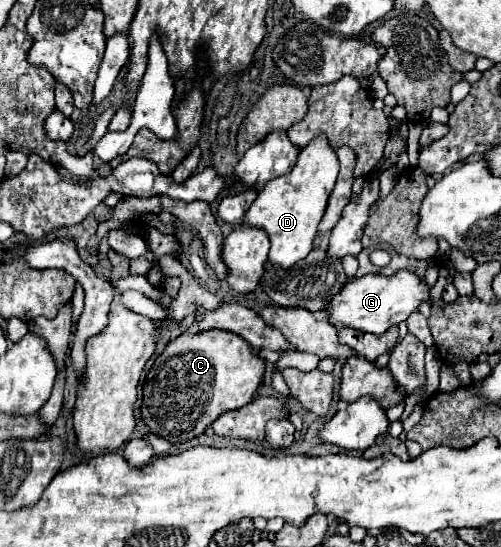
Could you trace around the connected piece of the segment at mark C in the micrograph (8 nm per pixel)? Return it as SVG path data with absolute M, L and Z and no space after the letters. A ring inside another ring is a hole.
M211 329L203 333L181 333L155 359L143 383L141 421L169 443L191 441L225 411L239 409L253 399L265 373L265 361L253 355L251 345L239 335Z

